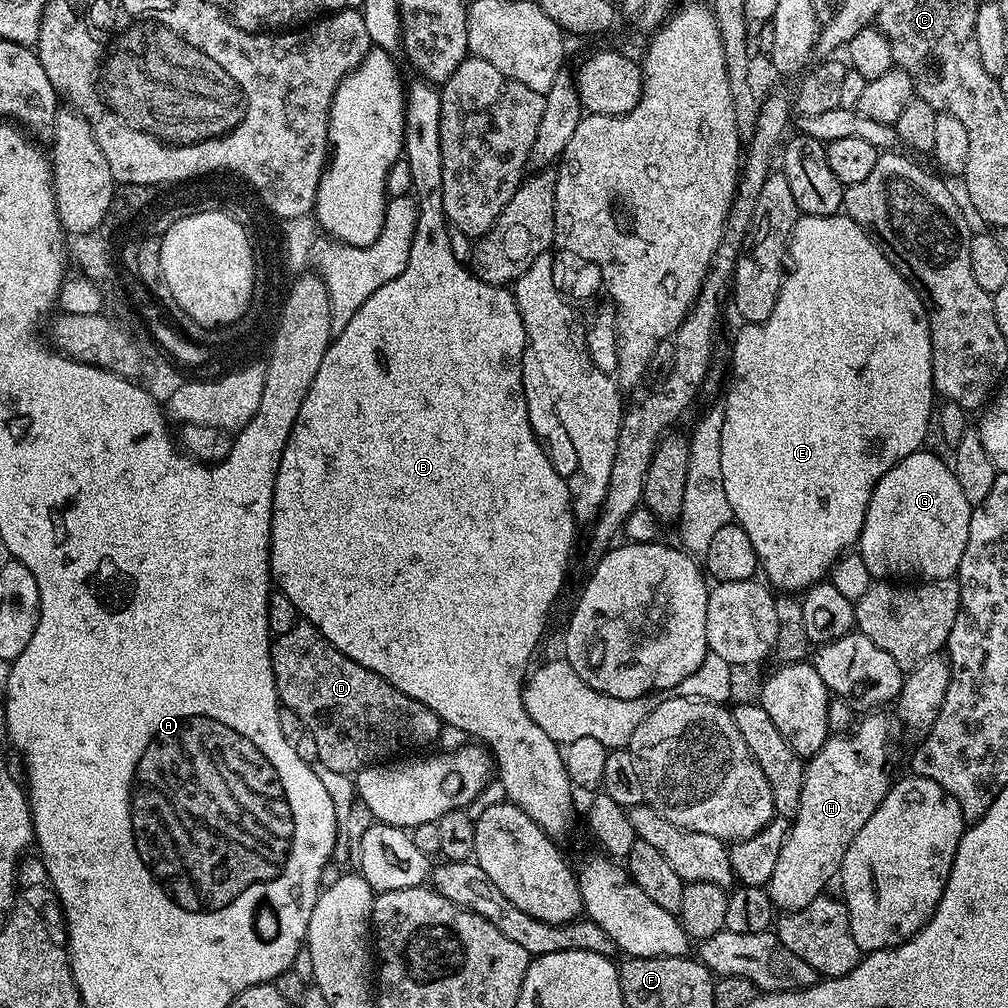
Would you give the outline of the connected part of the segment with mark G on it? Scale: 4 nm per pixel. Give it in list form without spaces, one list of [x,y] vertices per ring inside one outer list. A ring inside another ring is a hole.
[[[928,451],[902,458],[902,462],[882,474],[874,494],[870,494],[858,551],[866,570],[877,581],[904,578],[900,576],[909,576],[912,582],[950,580],[960,569],[974,506],[966,502],[949,461],[939,460]]]

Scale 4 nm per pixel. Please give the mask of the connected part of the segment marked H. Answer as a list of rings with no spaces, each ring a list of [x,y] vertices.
[[[872,710],[861,715],[855,727],[843,734],[829,735],[828,741],[807,757],[798,810],[791,817],[788,837],[782,842],[774,874],[766,885],[773,909],[781,913],[797,912],[810,906],[814,898],[825,895],[824,887],[840,875],[850,842],[866,826],[882,798],[886,798],[894,720],[884,714]]]

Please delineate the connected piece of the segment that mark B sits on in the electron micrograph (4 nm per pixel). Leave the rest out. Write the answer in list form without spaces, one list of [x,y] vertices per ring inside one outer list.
[[[427,82],[419,83],[407,85],[404,101],[406,139],[402,156],[410,166],[411,191],[414,193],[416,202],[416,229],[414,230],[414,238],[410,242],[410,258],[406,262],[406,270],[402,274],[398,274],[398,278],[386,282],[386,286],[374,290],[374,294],[370,294],[370,298],[366,298],[366,302],[362,302],[358,314],[354,314],[354,318],[350,318],[350,322],[346,322],[346,326],[341,332],[335,333],[334,339],[329,343],[326,354],[322,358],[322,366],[318,366],[318,374],[314,374],[314,382],[310,382],[310,390],[298,410],[298,418],[294,422],[294,426],[288,429],[288,441],[280,455],[280,465],[276,471],[276,481],[272,491],[272,554],[270,563],[275,587],[282,594],[286,594],[286,598],[290,598],[290,602],[294,602],[297,613],[307,623],[313,624],[339,652],[346,654],[346,658],[366,666],[366,670],[374,670],[374,674],[386,678],[386,682],[390,682],[390,686],[394,686],[398,690],[402,690],[402,694],[410,694],[410,698],[430,706],[430,710],[434,710],[434,714],[438,714],[438,718],[447,727],[449,724],[450,727],[457,728],[458,731],[465,732],[468,736],[473,736],[471,738],[473,741],[487,746],[495,753],[500,748],[500,700],[516,700],[516,691],[524,690],[524,681],[529,675],[530,665],[533,663],[533,661],[531,662],[532,655],[535,654],[536,647],[539,646],[540,639],[544,636],[544,623],[548,620],[548,616],[544,612],[550,611],[555,606],[556,600],[552,596],[558,595],[564,588],[564,575],[568,572],[568,559],[572,556],[572,543],[576,540],[578,521],[572,514],[572,495],[568,489],[567,479],[563,475],[560,477],[559,470],[552,465],[551,458],[544,453],[543,446],[536,441],[536,432],[532,429],[531,422],[528,421],[528,396],[524,393],[523,368],[524,350],[526,354],[528,335],[522,326],[522,314],[518,314],[515,295],[507,287],[482,282],[465,265],[464,268],[460,265],[460,260],[454,253],[448,252],[452,248],[452,240],[448,237],[450,225],[447,220],[439,220],[436,217],[436,205],[440,203],[440,93]]]

